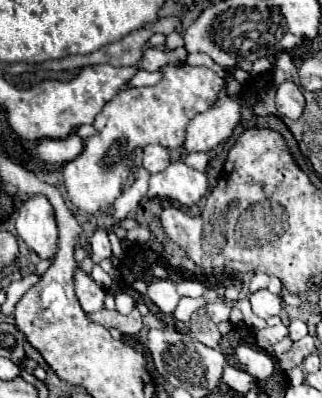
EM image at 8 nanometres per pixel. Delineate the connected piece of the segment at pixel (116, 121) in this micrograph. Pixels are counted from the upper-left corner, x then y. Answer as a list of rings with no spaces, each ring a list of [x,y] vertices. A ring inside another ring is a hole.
[[[180,64],[180,66],[166,66],[162,80],[156,86],[150,88],[130,88],[130,90],[122,90],[120,94],[116,94],[106,106],[104,110],[98,114],[94,126],[98,130],[96,136],[88,138],[84,142],[84,150],[80,152],[80,156],[76,156],[74,160],[66,162],[62,168],[62,176],[64,176],[64,188],[68,194],[68,200],[84,212],[108,212],[114,204],[114,200],[122,194],[122,188],[128,180],[130,172],[124,172],[124,158],[136,148],[144,148],[148,144],[160,144],[168,150],[176,150],[182,148],[182,138],[184,138],[184,130],[186,124],[200,112],[206,112],[214,102],[218,92],[224,88],[224,78],[218,76],[216,72],[212,72],[206,66],[188,66],[188,64]]]

